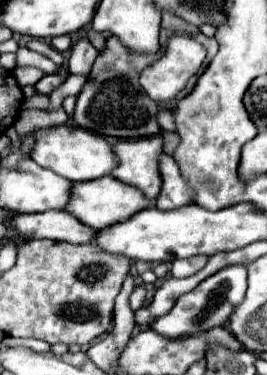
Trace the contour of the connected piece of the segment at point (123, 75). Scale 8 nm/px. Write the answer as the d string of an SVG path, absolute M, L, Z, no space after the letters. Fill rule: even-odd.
M111 36L95 60L89 80L85 82L81 94L77 96L75 124L101 136L117 138L141 138L159 134L161 132L157 122L159 104L153 102L139 86L139 74L157 58L159 56L155 54L153 56L131 54L115 36Z

